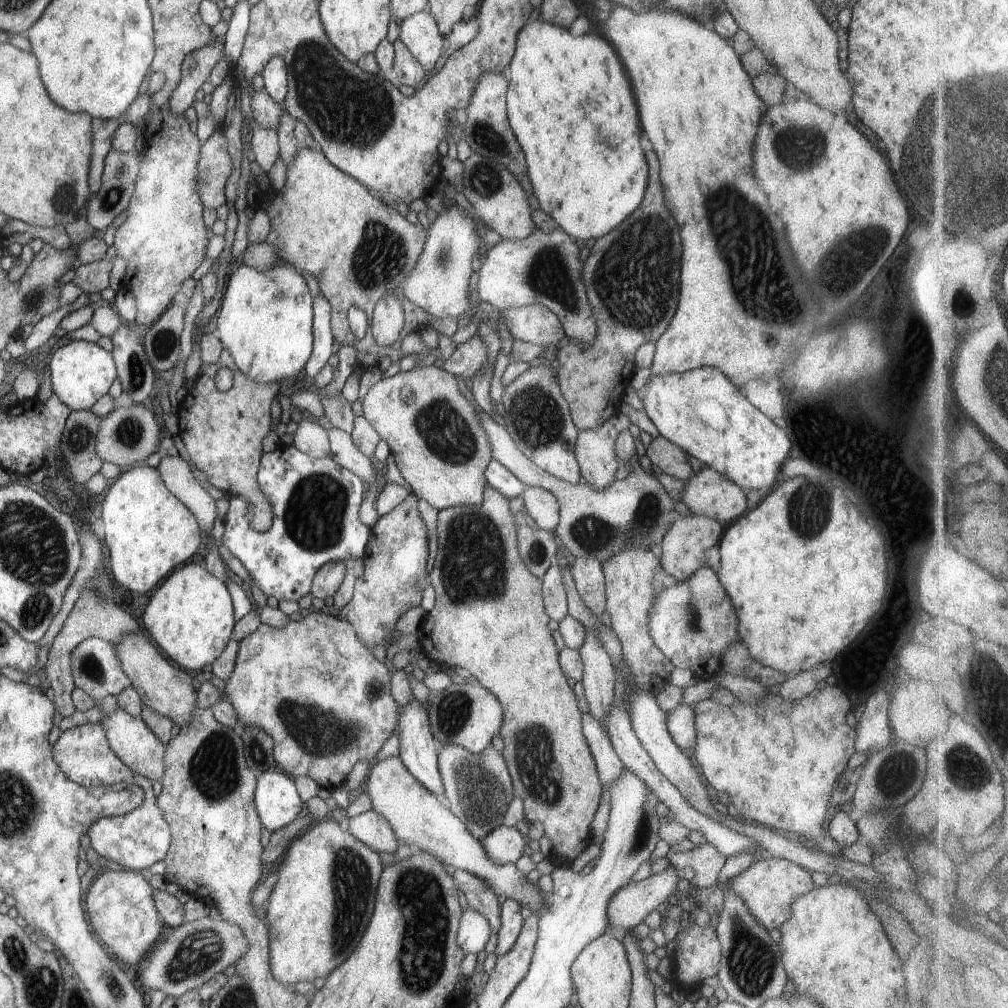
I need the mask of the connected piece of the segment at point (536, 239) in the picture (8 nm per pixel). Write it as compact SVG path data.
M535 228L529 236L518 240L501 238L491 248L482 249L481 266L473 273L471 287L485 308L501 311L527 304L543 306L557 316L564 335L572 343L591 344L595 340L596 326L583 282L579 280L579 248L573 240L559 228L551 234L543 234Z

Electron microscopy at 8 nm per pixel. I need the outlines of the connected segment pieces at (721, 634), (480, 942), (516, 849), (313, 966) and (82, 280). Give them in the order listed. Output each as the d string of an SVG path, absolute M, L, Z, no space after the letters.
M707 566L698 568L687 580L676 581L656 594L647 618L653 645L674 669L690 670L697 680L707 680L721 671L721 654L738 641L737 617L717 575Z
M469 909L461 912L455 944L463 954L477 955L478 952L484 950L485 942L487 942L489 936L488 922L481 914Z
M504 825L493 828L487 832L483 838L477 840L483 846L485 856L493 864L515 863L523 854L523 836L515 827L505 827Z
M330 817L315 820L308 830L291 840L291 844L273 868L277 879L263 904L269 948L269 972L273 980L280 984L312 983L316 978L325 978L333 968L347 959L359 943L371 918L375 886L384 867L377 853L359 842L348 831L343 832Z
M95 260L82 264L75 270L71 284L75 284L83 293L100 292L109 287L108 277L112 267L112 261Z

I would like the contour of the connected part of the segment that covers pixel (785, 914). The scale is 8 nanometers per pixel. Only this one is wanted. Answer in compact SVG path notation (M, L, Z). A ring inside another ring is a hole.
M766 855L759 862L753 862L744 872L728 883L728 888L737 894L749 912L761 924L780 925L791 916L791 904L814 888L811 874L805 868L789 860Z

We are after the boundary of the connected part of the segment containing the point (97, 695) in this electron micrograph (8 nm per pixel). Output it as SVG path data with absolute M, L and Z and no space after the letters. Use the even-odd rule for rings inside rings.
M97 637L81 640L69 654L69 664L74 686L89 694L95 701L107 695L117 696L125 686L131 684L129 678L119 668L119 660L115 656L113 644Z

